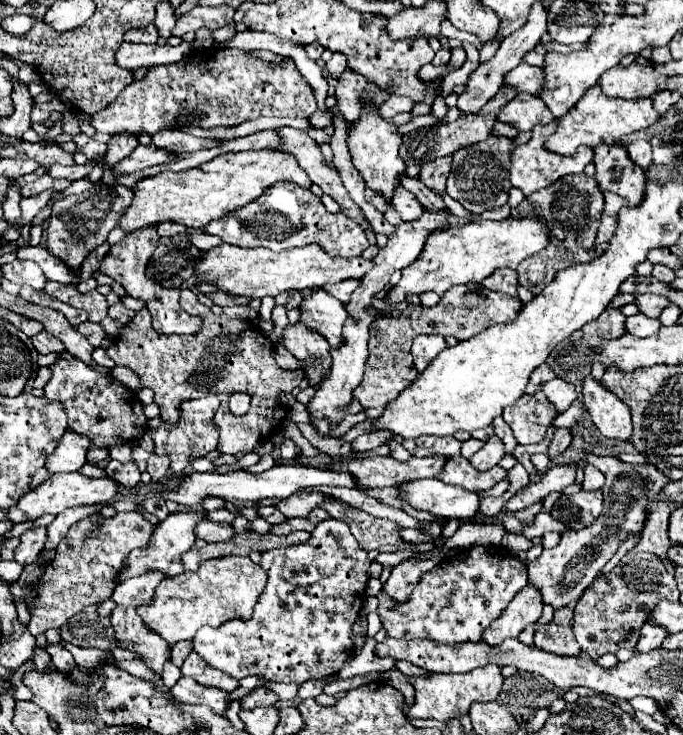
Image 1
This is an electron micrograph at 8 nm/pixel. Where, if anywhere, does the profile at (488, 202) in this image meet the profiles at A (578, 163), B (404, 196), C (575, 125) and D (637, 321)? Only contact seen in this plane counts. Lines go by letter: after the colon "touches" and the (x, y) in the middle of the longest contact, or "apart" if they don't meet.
A: touches (510, 166)
B: apart
C: apart
D: apart

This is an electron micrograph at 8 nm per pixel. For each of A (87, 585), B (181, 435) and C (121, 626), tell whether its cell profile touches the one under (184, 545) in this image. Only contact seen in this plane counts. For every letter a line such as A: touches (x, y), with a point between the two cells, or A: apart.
A: touches (132, 551)
B: apart
C: touches (143, 573)

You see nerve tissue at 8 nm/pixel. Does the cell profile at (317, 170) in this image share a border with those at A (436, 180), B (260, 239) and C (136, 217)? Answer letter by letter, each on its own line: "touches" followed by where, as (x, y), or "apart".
A: apart
B: touches (353, 220)
C: touches (298, 163)

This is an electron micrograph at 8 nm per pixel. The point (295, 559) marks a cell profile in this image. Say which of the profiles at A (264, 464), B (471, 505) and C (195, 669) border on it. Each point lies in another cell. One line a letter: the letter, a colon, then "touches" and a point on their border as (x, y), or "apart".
A: apart
B: apart
C: touches (213, 665)

